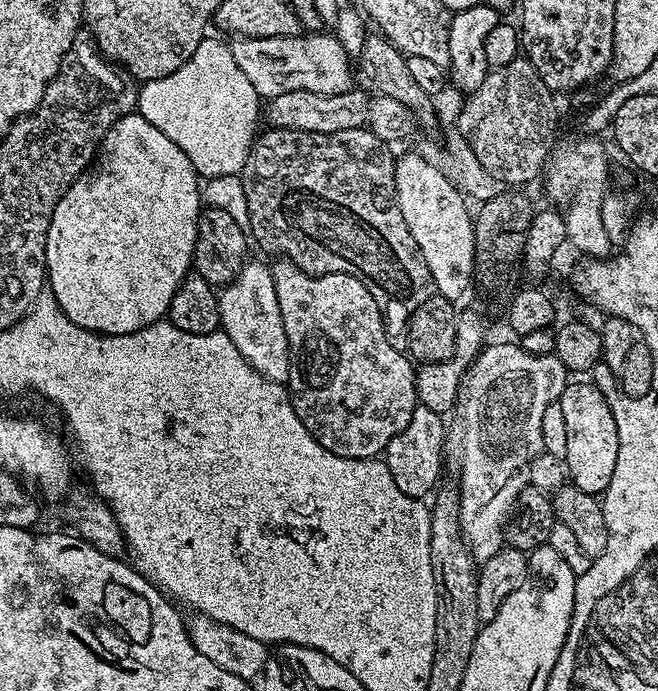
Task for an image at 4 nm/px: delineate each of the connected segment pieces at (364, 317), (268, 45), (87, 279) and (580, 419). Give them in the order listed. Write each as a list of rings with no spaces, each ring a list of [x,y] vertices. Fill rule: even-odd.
[[[283,258],[273,260],[276,261],[271,261],[270,267],[272,277],[276,283],[278,302],[282,310],[282,322],[284,323],[284,333],[286,334],[286,342],[288,343],[288,357],[290,358],[290,370],[288,371],[286,387],[294,410],[302,422],[302,426],[306,426],[306,430],[310,430],[312,437],[314,437],[323,448],[330,450],[330,454],[338,454],[342,458],[350,458],[351,460],[371,460],[379,457],[388,449],[388,443],[390,443],[399,432],[406,430],[406,422],[410,422],[410,418],[418,406],[416,397],[417,369],[415,367],[412,368],[412,366],[414,366],[413,361],[409,359],[405,353],[394,350],[394,346],[390,346],[390,342],[386,338],[384,319],[380,313],[378,302],[374,302],[370,290],[366,290],[366,286],[362,286],[362,282],[358,277],[351,276],[350,274],[322,274],[321,276],[311,276],[303,272],[298,266],[294,266],[294,262]]]
[[[301,34],[282,38],[246,38],[233,39],[230,50],[238,70],[250,78],[250,86],[262,98],[296,90],[314,91],[316,94],[338,95],[351,89],[354,68],[348,65],[350,53],[336,40],[335,35]]]
[[[139,114],[123,116],[110,126],[110,130],[104,135],[100,147],[88,169],[75,180],[62,194],[58,206],[54,206],[54,214],[50,218],[50,230],[46,238],[46,284],[58,306],[66,314],[70,322],[78,326],[88,328],[92,332],[99,332],[101,336],[117,336],[118,334],[130,334],[143,330],[146,326],[157,324],[165,319],[168,307],[178,290],[180,283],[188,277],[193,267],[192,255],[196,249],[198,238],[198,218],[202,211],[202,180],[196,171],[196,166],[190,162],[186,154],[158,126],[150,126],[146,118]]]
[[[569,382],[558,403],[562,406],[562,419],[566,421],[566,454],[562,459],[564,467],[567,468],[567,479],[574,486],[578,486],[578,490],[586,490],[590,495],[599,497],[610,486],[614,465],[618,462],[618,426],[614,426],[614,414],[610,414],[606,398],[591,382]]]

